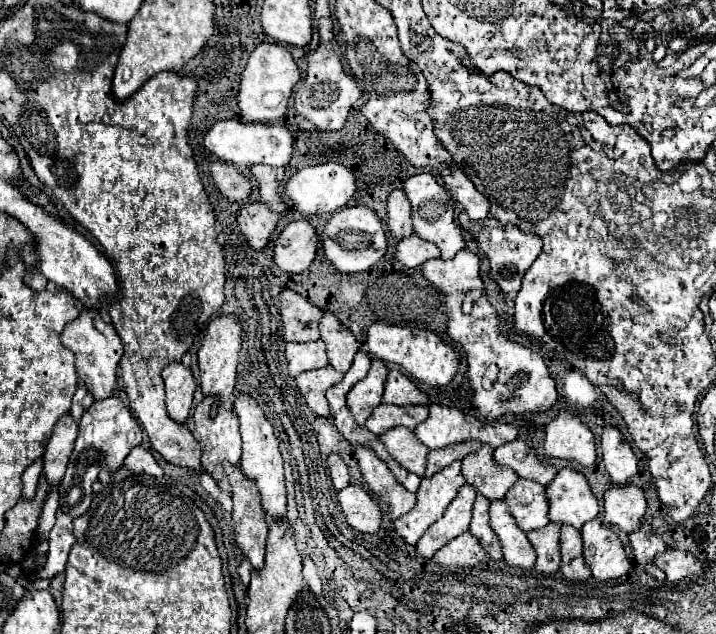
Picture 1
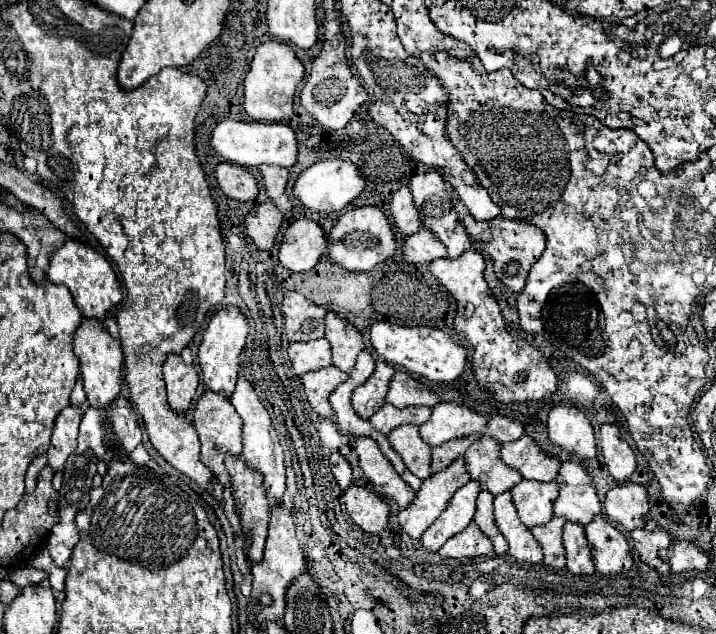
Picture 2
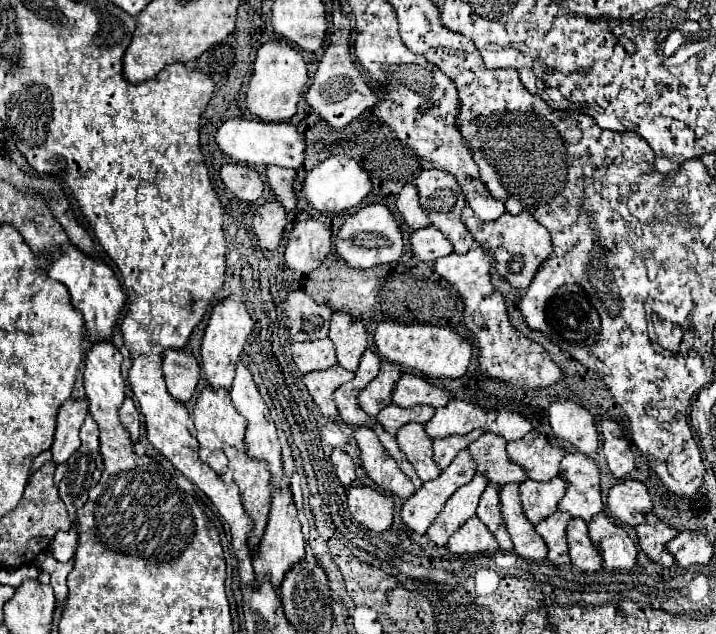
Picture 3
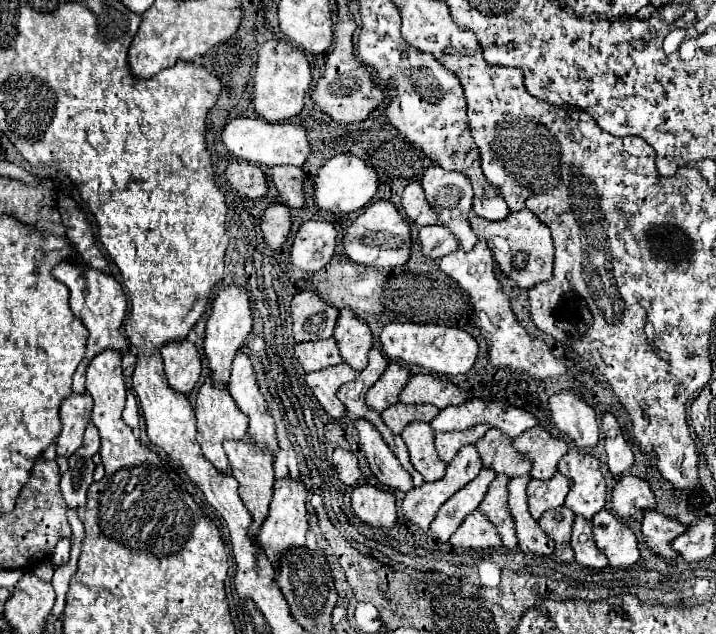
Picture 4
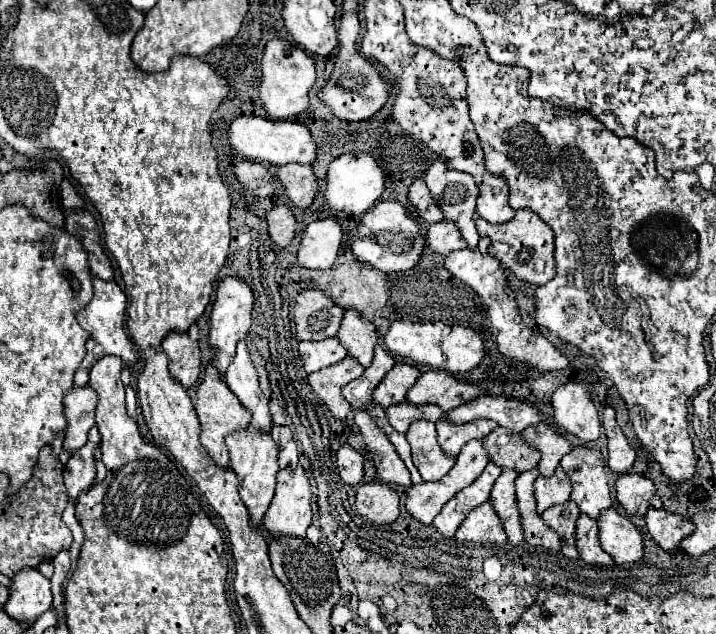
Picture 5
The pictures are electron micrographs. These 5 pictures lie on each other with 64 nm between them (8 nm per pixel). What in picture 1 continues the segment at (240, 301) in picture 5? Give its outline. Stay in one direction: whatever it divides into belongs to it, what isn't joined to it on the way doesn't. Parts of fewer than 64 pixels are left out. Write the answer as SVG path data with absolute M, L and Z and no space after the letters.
M216 316L208 324L206 336L202 340L202 346L198 350L198 368L200 368L200 388L204 396L212 396L216 402L212 406L212 414L218 412L218 406L222 406L236 384L236 364L238 364L238 352L240 352L240 332L242 326L234 316Z

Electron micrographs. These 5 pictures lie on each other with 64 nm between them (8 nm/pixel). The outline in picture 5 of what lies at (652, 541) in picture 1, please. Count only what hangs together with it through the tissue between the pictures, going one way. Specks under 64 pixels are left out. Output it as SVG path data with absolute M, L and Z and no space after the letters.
M648 508L648 512L646 512L646 528L648 528L652 540L662 550L676 552L678 542L682 538L686 538L694 530L694 524L690 520L678 516L678 514Z

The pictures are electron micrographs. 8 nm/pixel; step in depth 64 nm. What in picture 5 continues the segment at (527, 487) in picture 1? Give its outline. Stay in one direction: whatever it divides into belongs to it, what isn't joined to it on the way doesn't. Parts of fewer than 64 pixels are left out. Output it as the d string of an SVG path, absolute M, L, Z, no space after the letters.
M556 468L556 472L550 478L536 478L534 498L536 498L538 514L542 514L550 506L568 502L570 492L572 492L570 480L562 468Z

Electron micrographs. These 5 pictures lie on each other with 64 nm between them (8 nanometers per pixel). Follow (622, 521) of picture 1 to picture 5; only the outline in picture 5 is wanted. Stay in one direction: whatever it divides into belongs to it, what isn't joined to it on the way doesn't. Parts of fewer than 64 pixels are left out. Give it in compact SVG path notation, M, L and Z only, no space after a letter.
M622 474L616 480L616 502L628 516L644 516L650 506L662 508L652 480L640 474Z

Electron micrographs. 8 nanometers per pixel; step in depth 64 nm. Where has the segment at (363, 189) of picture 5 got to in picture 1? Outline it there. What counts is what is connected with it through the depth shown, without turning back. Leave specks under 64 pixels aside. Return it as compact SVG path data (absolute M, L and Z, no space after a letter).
M326 162L320 166L308 166L292 174L292 178L284 186L284 194L296 206L302 216L324 216L342 208L356 192L354 174L336 162Z

